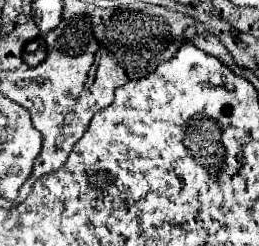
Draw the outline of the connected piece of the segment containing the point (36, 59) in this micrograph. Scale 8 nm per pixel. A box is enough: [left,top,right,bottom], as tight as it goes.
[22,36,48,66]

